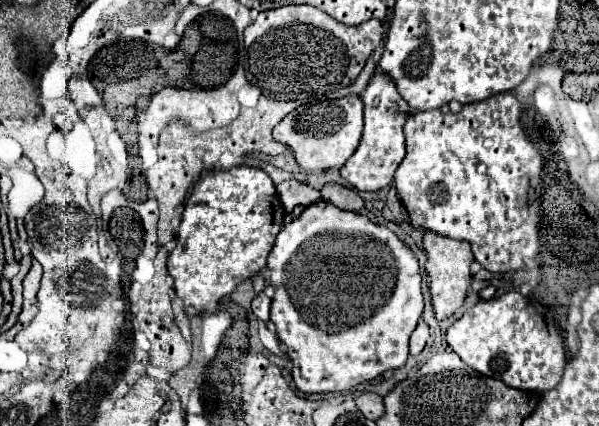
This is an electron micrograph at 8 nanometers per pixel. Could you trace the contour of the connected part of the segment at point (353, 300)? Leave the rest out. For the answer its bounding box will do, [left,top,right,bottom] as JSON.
[267,200,424,394]

